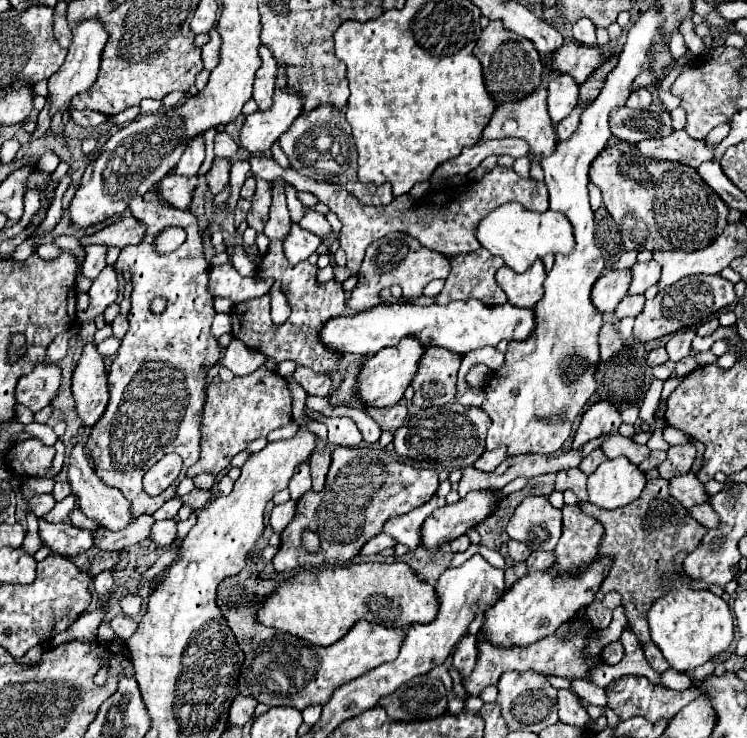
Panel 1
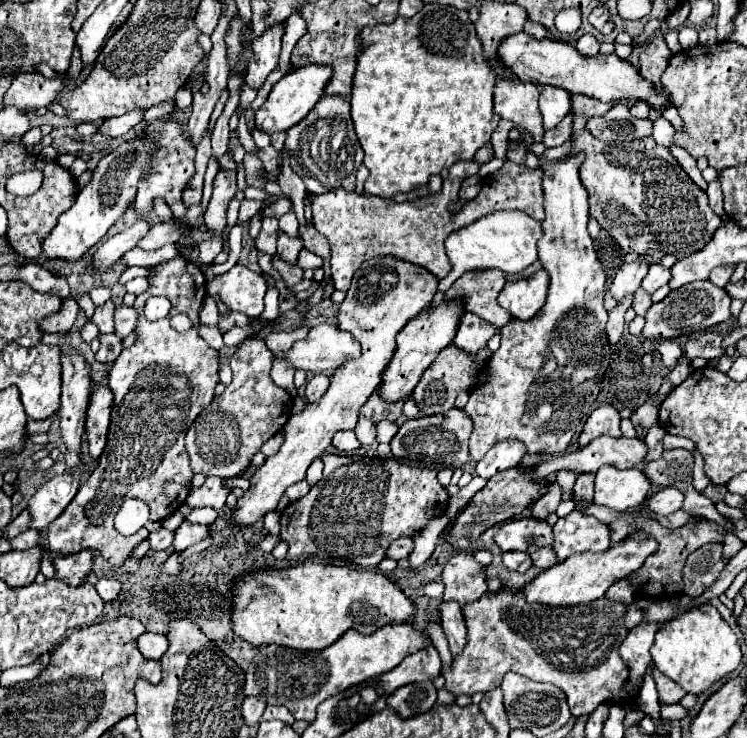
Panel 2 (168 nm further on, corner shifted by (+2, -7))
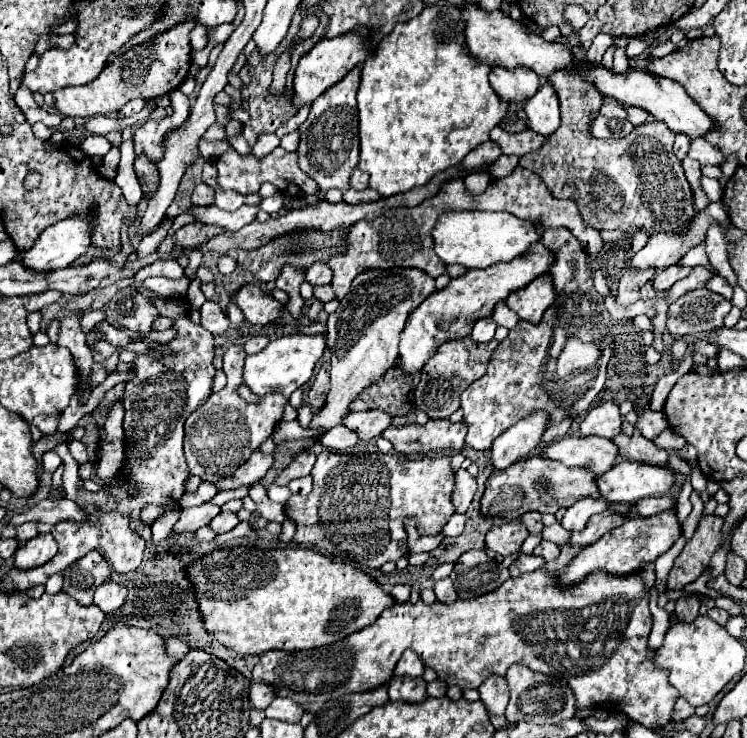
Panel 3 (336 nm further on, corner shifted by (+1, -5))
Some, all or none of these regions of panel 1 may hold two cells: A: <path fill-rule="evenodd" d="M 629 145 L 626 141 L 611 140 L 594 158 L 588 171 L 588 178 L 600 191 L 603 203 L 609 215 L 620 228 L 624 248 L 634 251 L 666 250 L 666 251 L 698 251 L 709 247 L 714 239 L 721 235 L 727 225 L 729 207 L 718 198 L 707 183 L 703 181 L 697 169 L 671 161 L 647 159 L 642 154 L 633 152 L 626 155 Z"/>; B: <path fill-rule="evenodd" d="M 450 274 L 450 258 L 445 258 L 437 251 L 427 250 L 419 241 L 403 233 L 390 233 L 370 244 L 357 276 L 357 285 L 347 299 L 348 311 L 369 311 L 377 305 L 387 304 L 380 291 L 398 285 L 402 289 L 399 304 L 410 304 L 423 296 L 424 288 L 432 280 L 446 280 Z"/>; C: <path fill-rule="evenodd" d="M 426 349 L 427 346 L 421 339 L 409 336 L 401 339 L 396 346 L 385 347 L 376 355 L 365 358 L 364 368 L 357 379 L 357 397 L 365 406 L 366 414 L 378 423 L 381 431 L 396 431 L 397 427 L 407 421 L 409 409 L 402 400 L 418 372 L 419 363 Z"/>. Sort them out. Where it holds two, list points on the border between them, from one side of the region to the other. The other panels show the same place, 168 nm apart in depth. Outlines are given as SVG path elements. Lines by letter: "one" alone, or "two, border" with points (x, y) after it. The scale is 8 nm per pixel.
A: one
B: one
C: two, border (401, 401), (389, 407), (365, 408)

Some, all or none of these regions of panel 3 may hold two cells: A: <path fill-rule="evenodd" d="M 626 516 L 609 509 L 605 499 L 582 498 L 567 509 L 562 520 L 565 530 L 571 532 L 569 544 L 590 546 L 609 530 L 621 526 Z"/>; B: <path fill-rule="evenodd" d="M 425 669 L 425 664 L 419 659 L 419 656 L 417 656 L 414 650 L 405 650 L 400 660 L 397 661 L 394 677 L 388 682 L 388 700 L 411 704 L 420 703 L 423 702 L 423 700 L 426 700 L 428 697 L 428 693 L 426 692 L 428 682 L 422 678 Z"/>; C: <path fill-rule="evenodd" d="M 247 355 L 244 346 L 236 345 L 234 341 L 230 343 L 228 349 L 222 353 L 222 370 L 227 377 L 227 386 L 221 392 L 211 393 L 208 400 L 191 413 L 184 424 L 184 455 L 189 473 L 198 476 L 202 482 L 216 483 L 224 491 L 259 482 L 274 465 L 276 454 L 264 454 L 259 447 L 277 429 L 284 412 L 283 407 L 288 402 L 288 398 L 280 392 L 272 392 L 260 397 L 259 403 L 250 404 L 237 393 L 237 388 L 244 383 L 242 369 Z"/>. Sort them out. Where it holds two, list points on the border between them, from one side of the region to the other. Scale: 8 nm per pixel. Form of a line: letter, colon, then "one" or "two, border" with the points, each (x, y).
A: two, border (608, 508), (594, 514), (583, 528), (571, 532)
B: two, border (394, 675), (408, 675), (421, 677)
C: two, border (258, 449), (230, 475), (215, 482)

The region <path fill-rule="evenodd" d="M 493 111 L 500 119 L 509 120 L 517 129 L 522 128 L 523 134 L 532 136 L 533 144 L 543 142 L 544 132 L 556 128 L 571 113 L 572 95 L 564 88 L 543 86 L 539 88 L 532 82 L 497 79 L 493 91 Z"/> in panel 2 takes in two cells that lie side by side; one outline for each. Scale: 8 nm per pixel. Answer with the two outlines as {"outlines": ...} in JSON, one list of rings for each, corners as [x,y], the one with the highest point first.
{"outlines":[[[[497,79],[493,97],[493,111],[495,115],[499,115],[500,119],[504,118],[509,120],[516,126],[517,129],[522,128],[523,134],[530,134],[532,136],[533,144],[543,142],[544,139],[544,127],[541,114],[539,112],[539,97],[541,94],[541,88],[532,84],[532,82],[524,81],[511,81],[504,79]]],[[[543,86],[539,97],[539,112],[543,120],[544,130],[556,128],[571,113],[572,95],[564,88]]]]}

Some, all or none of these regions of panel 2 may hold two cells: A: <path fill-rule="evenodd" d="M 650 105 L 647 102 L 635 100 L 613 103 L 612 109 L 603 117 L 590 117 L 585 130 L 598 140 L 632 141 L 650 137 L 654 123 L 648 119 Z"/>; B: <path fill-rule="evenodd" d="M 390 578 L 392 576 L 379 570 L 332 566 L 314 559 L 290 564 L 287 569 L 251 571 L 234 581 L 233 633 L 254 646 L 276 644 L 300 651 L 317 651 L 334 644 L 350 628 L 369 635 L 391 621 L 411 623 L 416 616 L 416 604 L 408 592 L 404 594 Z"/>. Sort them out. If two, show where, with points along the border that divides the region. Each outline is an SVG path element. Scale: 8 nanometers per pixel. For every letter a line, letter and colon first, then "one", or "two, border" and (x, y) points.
A: two, border (629, 104), (629, 112), (634, 117), (647, 118)
B: one

